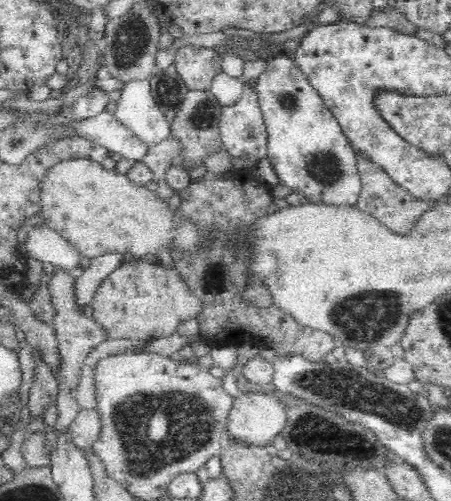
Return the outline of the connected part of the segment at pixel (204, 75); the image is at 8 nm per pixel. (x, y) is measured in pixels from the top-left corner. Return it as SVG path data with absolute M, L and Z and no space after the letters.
M181 46L174 65L188 90L210 90L211 80L222 71L221 57L211 48Z

